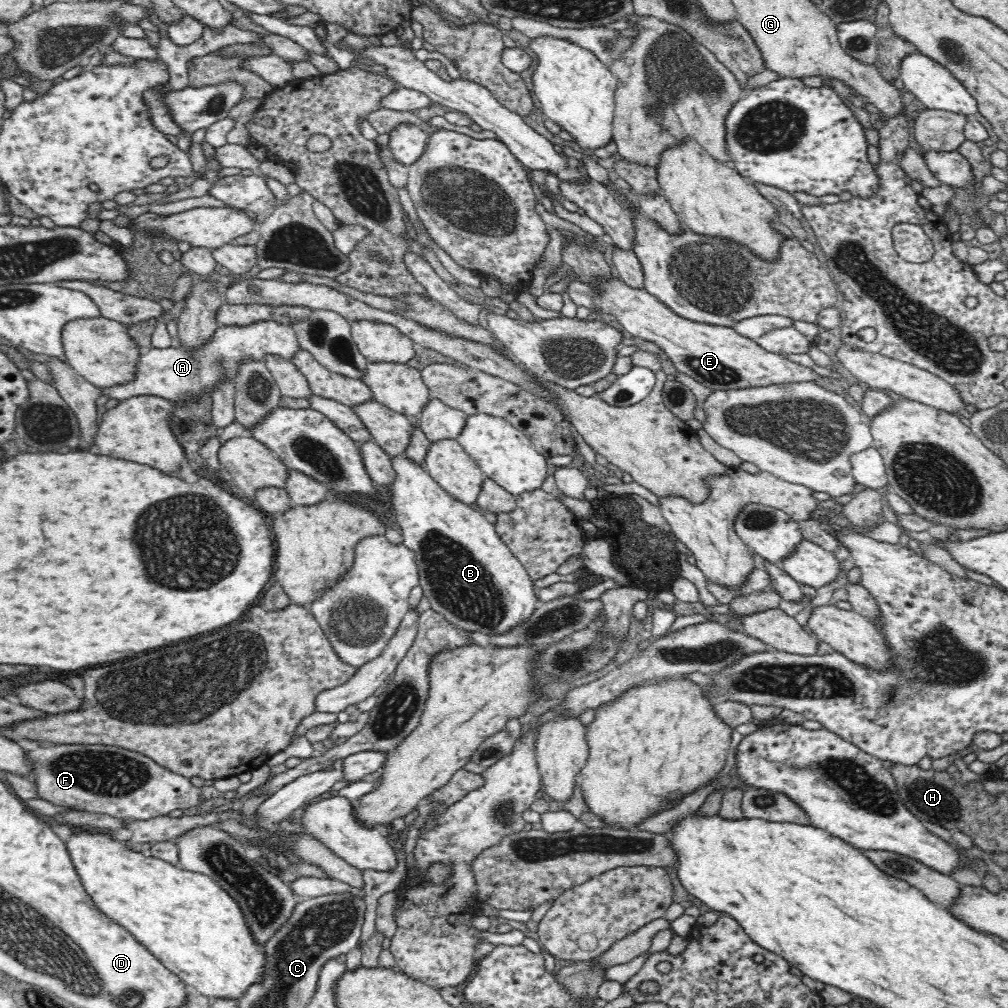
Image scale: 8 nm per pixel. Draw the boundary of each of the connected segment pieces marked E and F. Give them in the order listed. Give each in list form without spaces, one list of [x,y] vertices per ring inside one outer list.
[[[561,264],[553,267],[547,274],[547,278],[553,275],[557,276],[557,270],[560,267],[566,268],[565,276],[559,278],[570,278],[566,293],[573,300],[576,306],[585,306],[593,313],[600,312],[614,316],[622,324],[626,332],[633,336],[649,340],[657,344],[669,356],[679,372],[698,380],[700,384],[708,386],[710,390],[736,390],[736,388],[750,388],[750,386],[766,386],[766,384],[780,384],[780,382],[804,382],[811,380],[816,382],[818,375],[810,368],[796,364],[786,359],[783,354],[771,353],[764,350],[755,339],[746,338],[738,334],[733,327],[718,326],[688,320],[672,309],[668,308],[663,302],[660,302],[654,295],[648,293],[644,288],[632,288],[626,285],[621,278],[610,276],[610,278],[594,278],[592,282],[584,282],[568,266]]]
[[[48,745],[28,751],[27,755],[34,763],[34,772],[28,778],[37,784],[39,798],[44,798],[58,806],[76,808],[76,811],[100,812],[114,818],[145,821],[157,816],[166,816],[172,810],[196,808],[206,801],[200,792],[200,787],[192,785],[190,778],[160,767],[154,760],[143,754],[118,748],[118,746]]]

